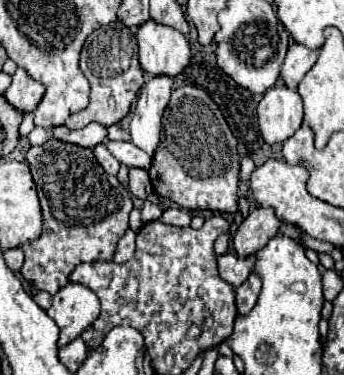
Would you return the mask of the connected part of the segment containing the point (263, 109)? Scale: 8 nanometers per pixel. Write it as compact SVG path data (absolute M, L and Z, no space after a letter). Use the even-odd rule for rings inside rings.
M273 86L257 106L259 130L267 144L289 140L303 122L303 102L295 90Z

